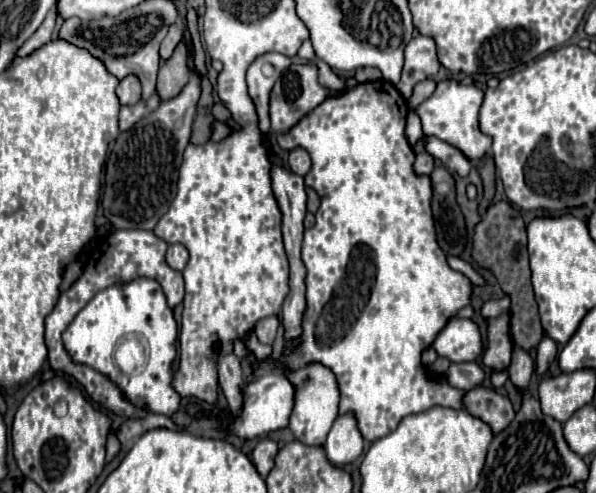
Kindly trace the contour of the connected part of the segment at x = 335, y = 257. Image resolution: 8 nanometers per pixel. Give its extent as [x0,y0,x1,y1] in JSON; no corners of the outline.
[185,80,473,442]

